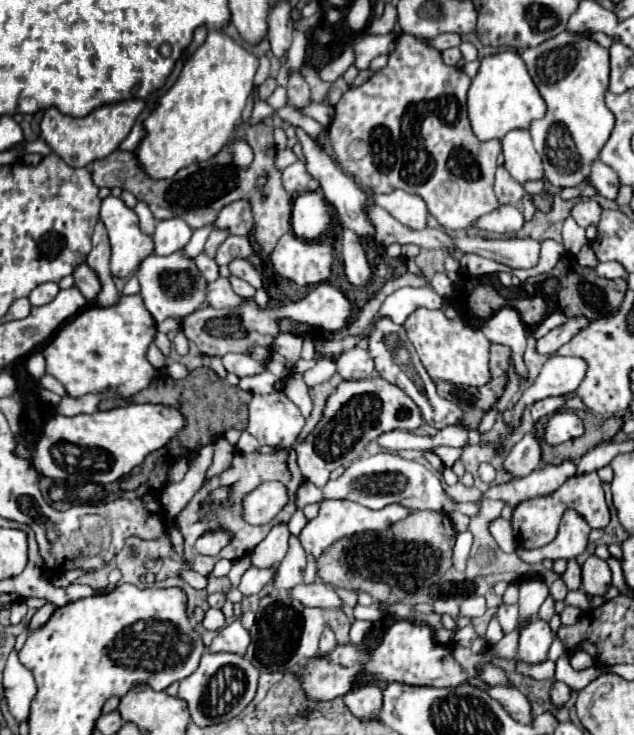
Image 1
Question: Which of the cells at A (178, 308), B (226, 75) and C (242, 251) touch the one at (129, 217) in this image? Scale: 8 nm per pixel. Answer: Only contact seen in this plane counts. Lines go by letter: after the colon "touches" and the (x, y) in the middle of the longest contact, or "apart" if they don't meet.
A: touches (142, 261)
B: apart
C: apart

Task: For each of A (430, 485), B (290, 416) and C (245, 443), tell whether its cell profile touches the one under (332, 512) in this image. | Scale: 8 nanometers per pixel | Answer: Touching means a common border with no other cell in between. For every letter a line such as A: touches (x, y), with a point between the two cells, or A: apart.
A: touches (367, 507)
B: apart
C: apart

